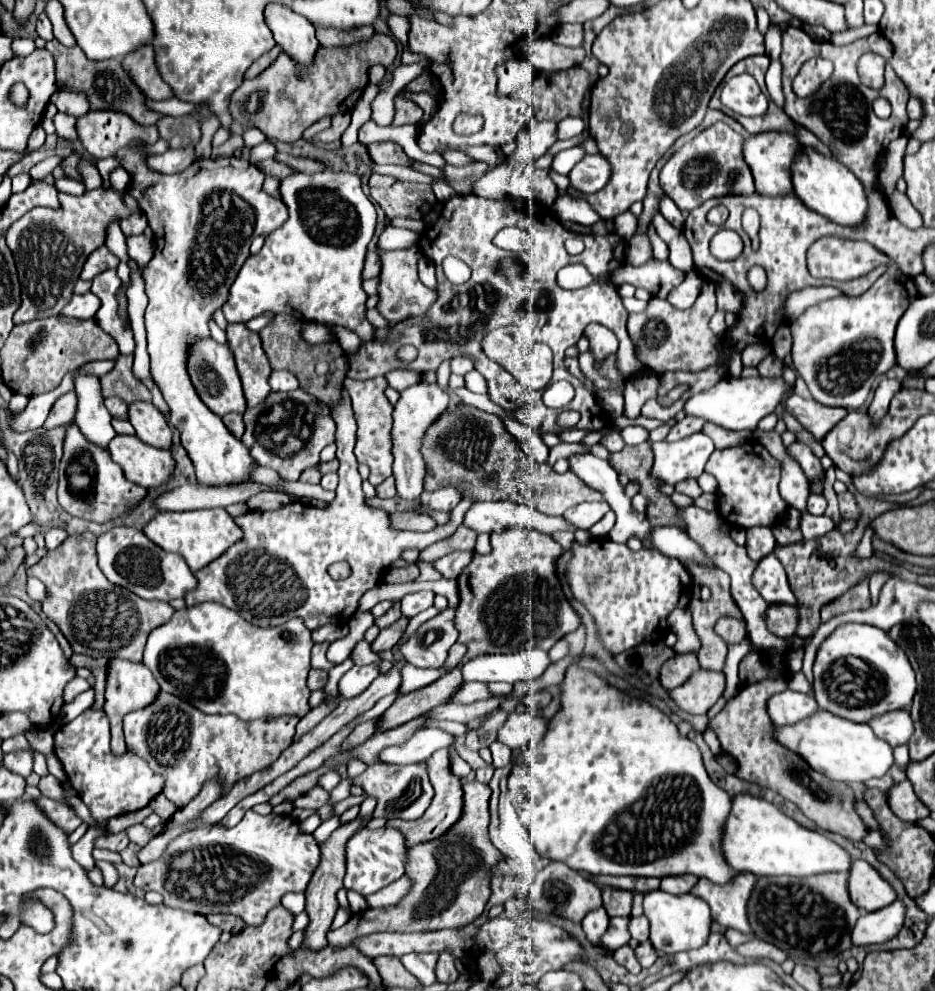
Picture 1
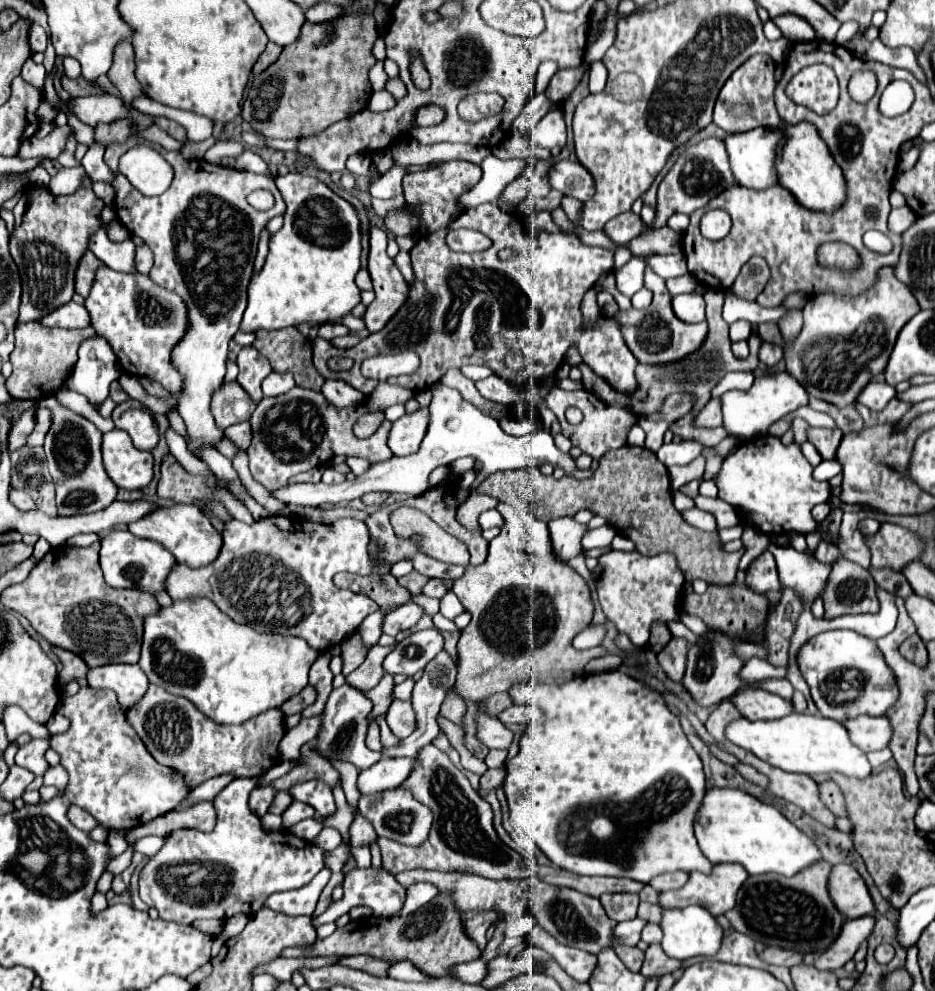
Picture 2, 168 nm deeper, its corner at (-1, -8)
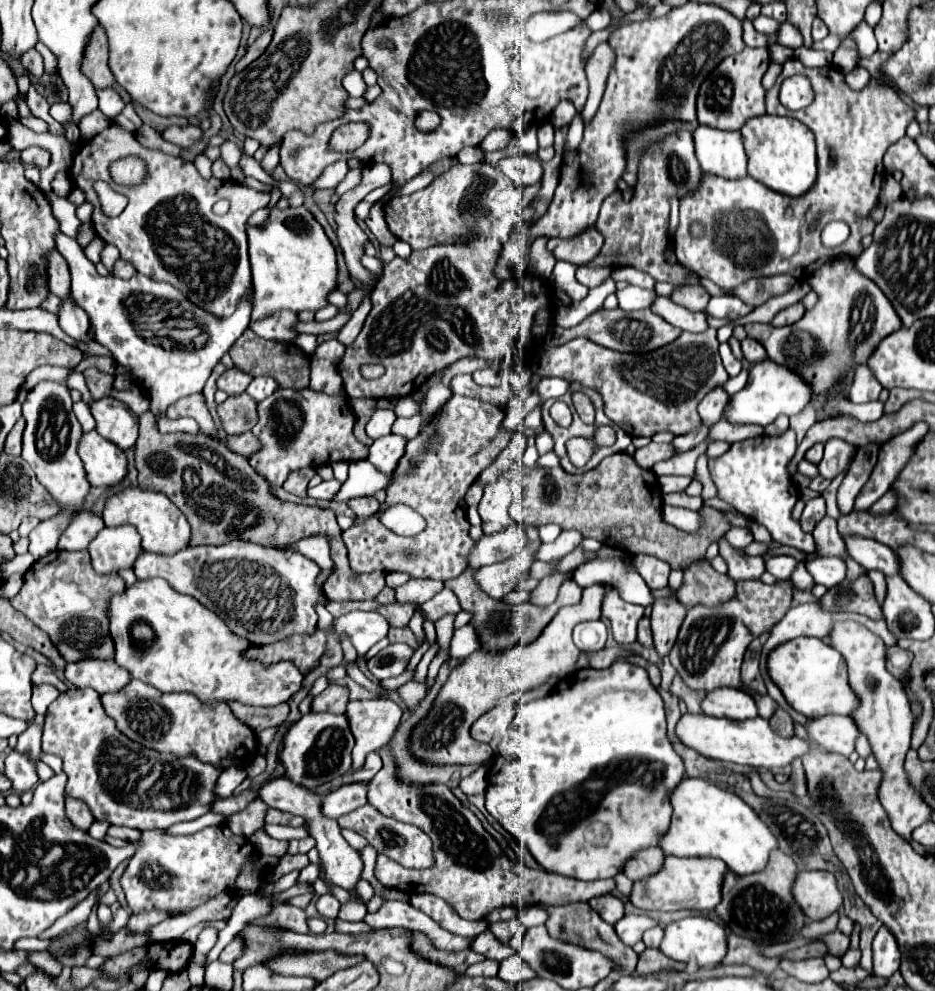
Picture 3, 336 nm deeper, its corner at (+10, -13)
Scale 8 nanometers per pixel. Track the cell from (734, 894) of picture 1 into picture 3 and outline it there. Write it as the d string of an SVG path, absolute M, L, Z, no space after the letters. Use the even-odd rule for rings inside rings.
M666 856L664 870L656 874L656 878L646 878L644 882L636 882L632 888L630 902L640 910L714 910L722 900L722 884L728 866L716 858L676 858Z

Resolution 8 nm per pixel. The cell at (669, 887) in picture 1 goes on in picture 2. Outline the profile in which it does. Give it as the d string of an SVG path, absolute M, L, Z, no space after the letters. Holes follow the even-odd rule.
M675 871L675 873L661 873L659 877L653 877L649 881L649 885L655 889L655 891L671 891L671 889L679 889L685 885L685 881L689 879L687 873L683 871Z

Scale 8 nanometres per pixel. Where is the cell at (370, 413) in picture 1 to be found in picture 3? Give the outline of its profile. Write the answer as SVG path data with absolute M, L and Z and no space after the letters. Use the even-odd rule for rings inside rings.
M278 388L272 396L258 404L258 422L252 434L260 440L262 448L248 456L248 464L260 474L276 496L276 488L284 484L290 472L300 468L316 468L328 462L356 462L368 458L368 446L358 442L352 434L354 416L346 398L332 398L328 394L316 394L314 390L290 390Z

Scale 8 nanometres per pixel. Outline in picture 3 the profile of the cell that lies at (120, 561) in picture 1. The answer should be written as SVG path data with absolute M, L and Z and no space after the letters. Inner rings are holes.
M104 526L98 536L90 542L88 546L90 558L92 558L92 568L96 574L116 574L122 568L134 568L136 558L142 554L140 546L140 534L136 532L134 526L118 526L118 528L108 528Z

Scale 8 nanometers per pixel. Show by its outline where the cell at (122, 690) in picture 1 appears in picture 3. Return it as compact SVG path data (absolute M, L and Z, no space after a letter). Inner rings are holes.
M76 662L66 666L66 680L76 688L94 688L98 694L114 694L130 682L128 670L112 662Z

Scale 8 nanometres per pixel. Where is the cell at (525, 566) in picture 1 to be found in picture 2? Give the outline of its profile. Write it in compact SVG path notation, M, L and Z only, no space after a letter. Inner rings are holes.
M499 501L495 507L501 517L503 517L503 527L501 533L489 543L489 555L485 559L485 563L477 565L477 567L467 567L467 573L463 577L459 577L453 585L453 593L459 597L459 601L463 603L463 607L471 613L471 623L461 631L461 639L459 639L459 673L457 673L457 683L455 683L455 691L463 697L463 699L471 699L471 701L483 701L487 697L491 697L493 693L501 693L501 691L509 691L511 685L519 683L519 681L533 681L533 683L563 683L569 681L571 677L579 677L581 673L585 673L585 665L595 659L595 657L603 657L607 655L605 649L589 649L589 651L577 651L571 647L571 639L585 627L591 623L593 617L593 601L591 601L591 591L589 585L583 581L583 577L579 577L567 563L561 563L555 559L553 551L551 551L551 541L549 541L549 531L547 531L547 523L539 521L535 515L525 515L517 509L513 509L509 503Z

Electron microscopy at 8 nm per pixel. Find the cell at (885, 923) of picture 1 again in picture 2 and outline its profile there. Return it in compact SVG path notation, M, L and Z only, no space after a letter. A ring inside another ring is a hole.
M871 915L845 921L839 937L835 939L835 945L831 945L831 949L823 951L819 955L819 959L813 963L813 967L817 967L819 971L835 971L835 969L843 967L855 955L861 941L869 939L869 935L873 931L873 923L875 921Z

